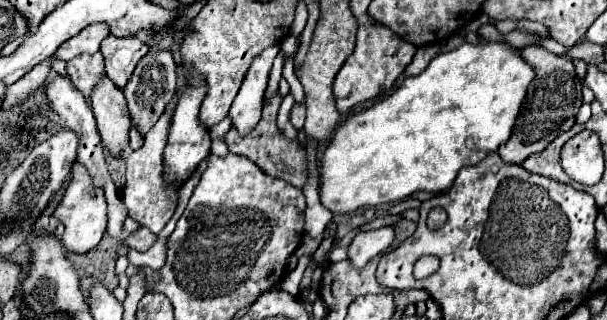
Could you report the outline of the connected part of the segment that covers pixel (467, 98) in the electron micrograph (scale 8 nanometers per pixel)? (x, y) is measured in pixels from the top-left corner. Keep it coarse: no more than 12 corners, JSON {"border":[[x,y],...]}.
{"border":[[481,38],[339,124],[331,212],[451,188],[511,138],[533,68]]}

